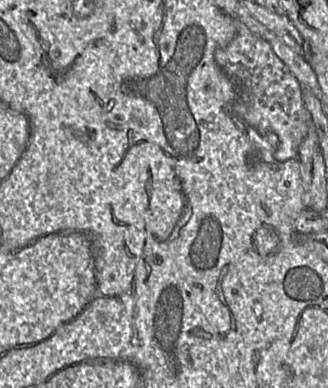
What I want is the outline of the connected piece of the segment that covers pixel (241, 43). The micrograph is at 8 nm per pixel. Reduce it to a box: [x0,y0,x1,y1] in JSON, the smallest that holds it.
[215,20,312,162]

